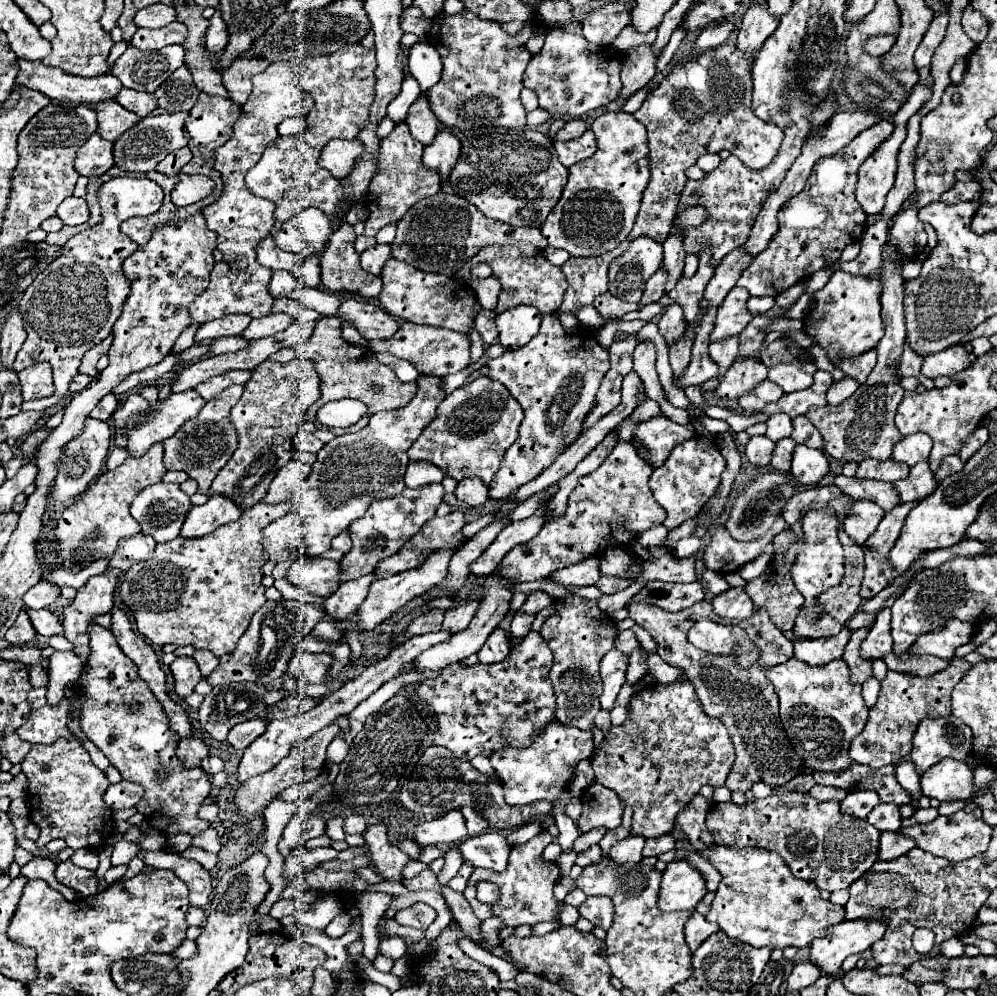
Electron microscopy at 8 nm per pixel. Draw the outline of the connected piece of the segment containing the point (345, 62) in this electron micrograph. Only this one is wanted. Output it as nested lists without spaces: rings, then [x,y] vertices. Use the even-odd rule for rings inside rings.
[[[361,44],[343,46],[337,54],[305,58],[299,62],[297,68],[301,72],[301,86],[315,100],[315,106],[307,114],[307,130],[303,132],[309,146],[321,150],[333,138],[357,138],[369,120],[369,106],[375,90],[375,66],[375,50],[367,50]]]

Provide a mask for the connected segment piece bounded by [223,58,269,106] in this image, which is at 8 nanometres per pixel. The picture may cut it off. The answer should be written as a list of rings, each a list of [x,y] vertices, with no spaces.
[[[243,58],[235,60],[223,72],[223,84],[229,92],[229,100],[237,106],[243,106],[251,94],[251,78],[257,72],[263,72],[269,62],[245,62]]]

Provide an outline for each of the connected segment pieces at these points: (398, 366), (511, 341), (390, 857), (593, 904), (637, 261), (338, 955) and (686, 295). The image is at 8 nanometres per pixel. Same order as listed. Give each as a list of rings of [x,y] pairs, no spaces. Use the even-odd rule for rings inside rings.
[[[381,352],[381,354],[375,354],[377,356],[377,360],[385,364],[385,366],[389,366],[389,368],[393,368],[393,372],[397,374],[397,378],[401,380],[401,382],[415,382],[417,380],[417,370],[409,364],[409,362],[405,362],[405,360],[401,360],[401,358],[393,358],[391,354],[385,354],[385,352]]]
[[[515,306],[497,314],[495,324],[499,330],[497,342],[505,350],[519,350],[537,334],[541,312],[533,310],[533,306]]]
[[[377,822],[365,828],[363,840],[365,844],[369,844],[369,854],[377,872],[385,880],[401,880],[403,878],[401,870],[409,862],[409,856],[401,852],[397,846],[391,846],[387,832],[389,832],[387,824]]]
[[[589,896],[579,906],[579,914],[581,914],[581,918],[593,922],[595,926],[601,926],[603,930],[609,930],[611,922],[613,922],[613,902],[609,902],[609,898]]]
[[[637,238],[609,264],[609,292],[625,302],[639,302],[647,280],[657,272],[663,246],[649,238]]]
[[[353,908],[353,910],[349,910],[349,914],[353,916],[353,924],[351,924],[351,930],[345,936],[329,938],[327,934],[317,932],[317,930],[305,930],[301,934],[301,940],[321,948],[327,954],[327,962],[325,962],[323,968],[329,970],[335,978],[339,978],[343,972],[347,972],[349,980],[355,980],[355,970],[351,966],[351,960],[349,960],[349,954],[347,954],[347,946],[361,936],[361,926],[357,924],[359,910]]]
[[[709,250],[701,252],[699,256],[699,270],[695,272],[693,278],[681,278],[677,282],[677,286],[667,294],[671,300],[675,300],[677,304],[681,304],[687,322],[695,322],[695,318],[699,316],[699,302],[703,300],[703,292],[707,282],[713,278],[713,268],[709,266]]]

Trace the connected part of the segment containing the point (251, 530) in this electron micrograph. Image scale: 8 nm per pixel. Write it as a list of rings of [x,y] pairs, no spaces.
[[[291,500],[281,504],[259,502],[249,512],[243,512],[239,520],[217,528],[213,534],[205,538],[191,538],[191,540],[175,538],[173,542],[157,544],[153,558],[133,564],[125,572],[123,584],[119,586],[119,596],[135,616],[139,634],[145,636],[155,646],[191,644],[195,648],[211,650],[217,656],[231,654],[239,638],[245,634],[249,618],[257,612],[257,608],[261,608],[267,602],[265,588],[261,584],[263,578],[261,566],[265,564],[261,530],[291,510],[293,510]]]

